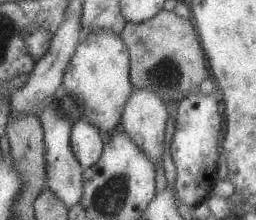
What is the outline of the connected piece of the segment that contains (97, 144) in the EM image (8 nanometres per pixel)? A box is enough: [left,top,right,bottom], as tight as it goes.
[70,118,103,169]

